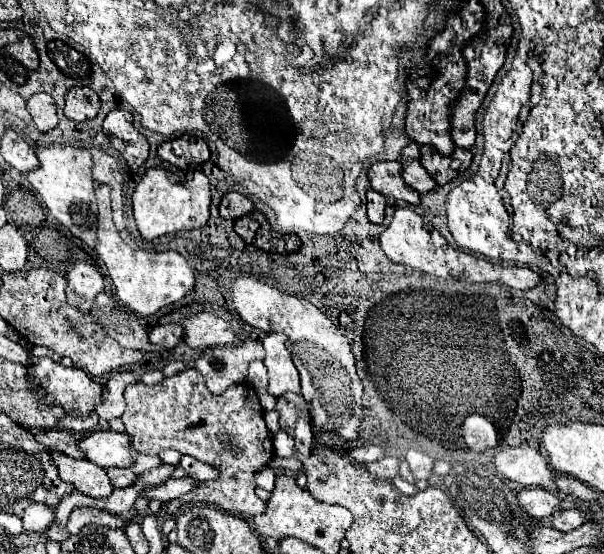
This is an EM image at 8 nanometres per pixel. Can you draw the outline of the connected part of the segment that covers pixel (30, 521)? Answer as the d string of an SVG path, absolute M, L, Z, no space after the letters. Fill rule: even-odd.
M32 504L22 516L24 530L42 532L52 524L52 518L54 518L54 510L52 508L48 508L46 504Z

